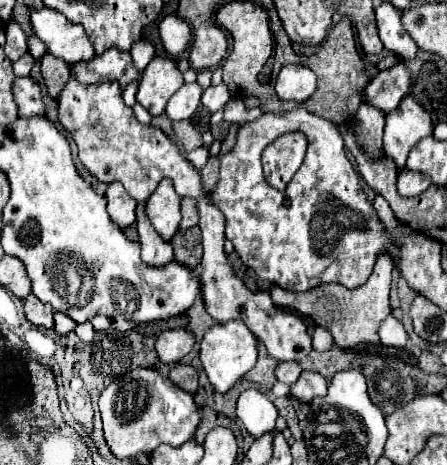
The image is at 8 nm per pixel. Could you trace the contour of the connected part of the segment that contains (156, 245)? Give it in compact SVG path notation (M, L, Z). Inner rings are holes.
M145 202L137 204L137 230L141 240L141 260L149 266L163 266L173 260L173 248L169 242L165 242L155 228L151 228L151 222L145 214Z

